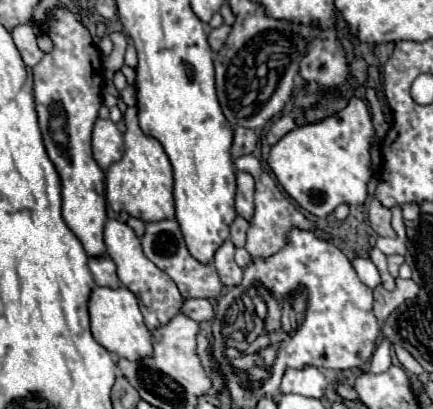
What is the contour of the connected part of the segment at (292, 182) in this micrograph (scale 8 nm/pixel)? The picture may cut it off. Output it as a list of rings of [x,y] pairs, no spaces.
[[[359,97],[349,99],[347,107],[337,111],[335,115],[319,121],[319,123],[307,123],[301,125],[289,135],[281,137],[269,151],[269,167],[273,169],[275,177],[283,185],[283,189],[307,211],[311,211],[317,217],[327,217],[333,213],[333,209],[341,203],[357,205],[367,199],[367,183],[373,175],[373,163],[371,163],[371,147],[375,141],[375,127],[371,121],[371,113],[367,109],[367,103]]]

